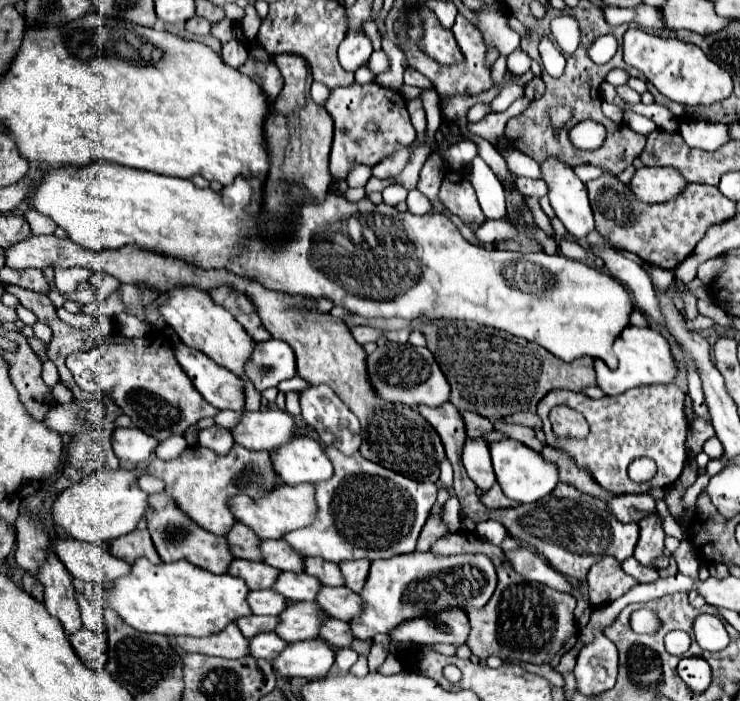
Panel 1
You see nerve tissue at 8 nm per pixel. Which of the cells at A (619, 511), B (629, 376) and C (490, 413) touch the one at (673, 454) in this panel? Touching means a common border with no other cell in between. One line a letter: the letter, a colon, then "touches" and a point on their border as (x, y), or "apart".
A: touches (631, 493)
B: touches (638, 386)
C: touches (556, 388)

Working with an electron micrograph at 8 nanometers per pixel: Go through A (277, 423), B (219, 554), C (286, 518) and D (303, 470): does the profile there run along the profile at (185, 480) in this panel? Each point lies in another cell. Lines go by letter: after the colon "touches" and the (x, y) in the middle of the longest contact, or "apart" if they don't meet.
A: touches (250, 448)
B: touches (191, 518)
C: touches (247, 496)
D: touches (271, 469)

